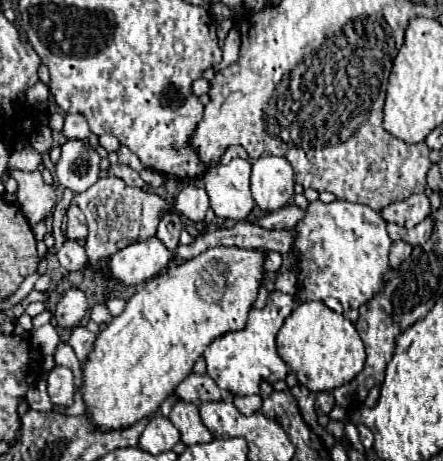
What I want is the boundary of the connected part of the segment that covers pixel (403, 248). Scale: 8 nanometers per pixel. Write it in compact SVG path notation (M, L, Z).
M396 241L392 245L392 251L390 251L390 265L392 267L398 267L406 257L410 257L412 253L412 245L406 243L406 241Z

